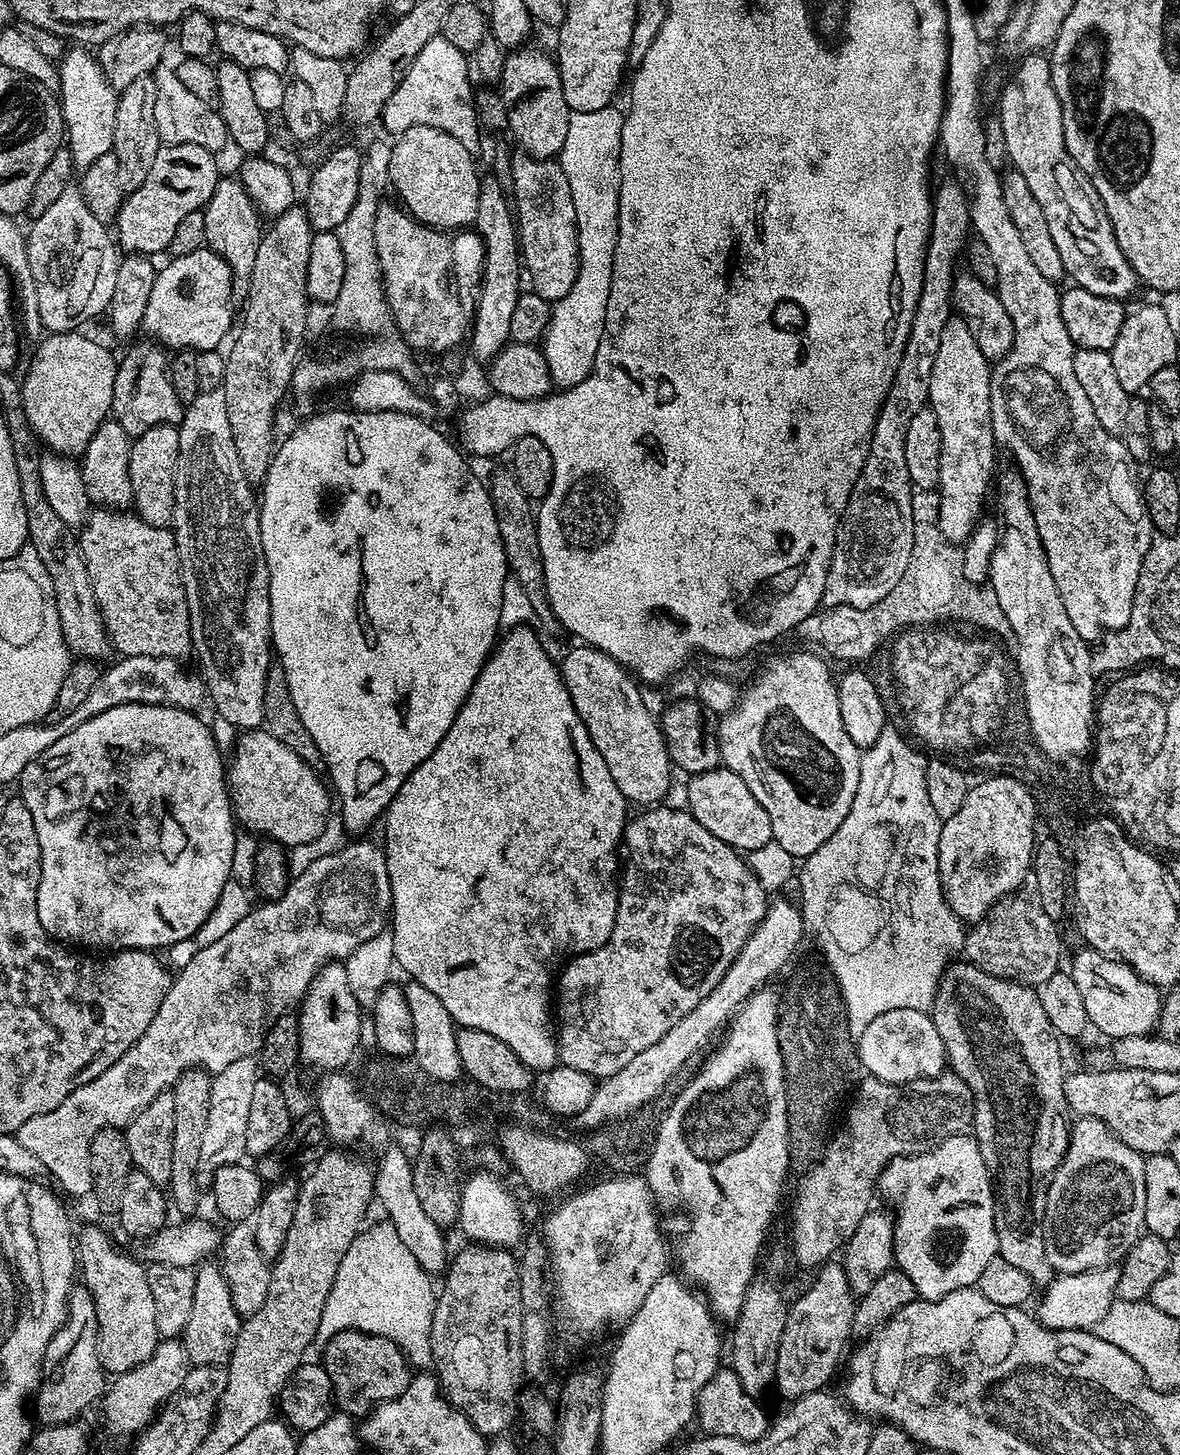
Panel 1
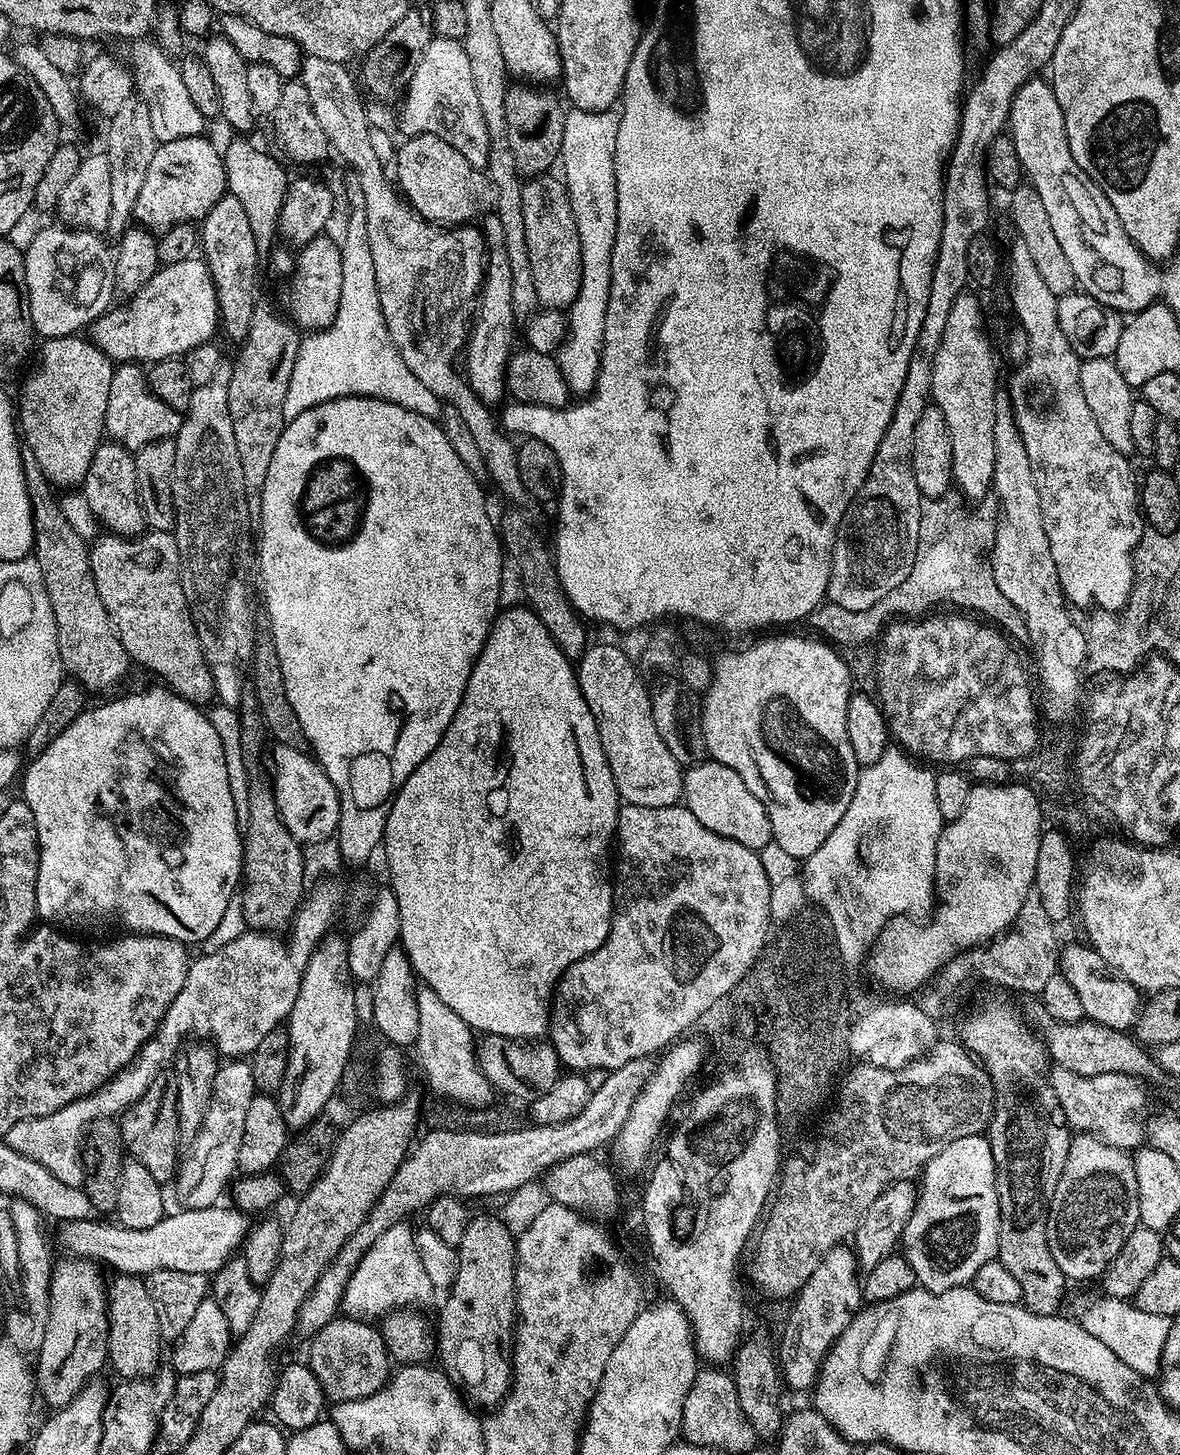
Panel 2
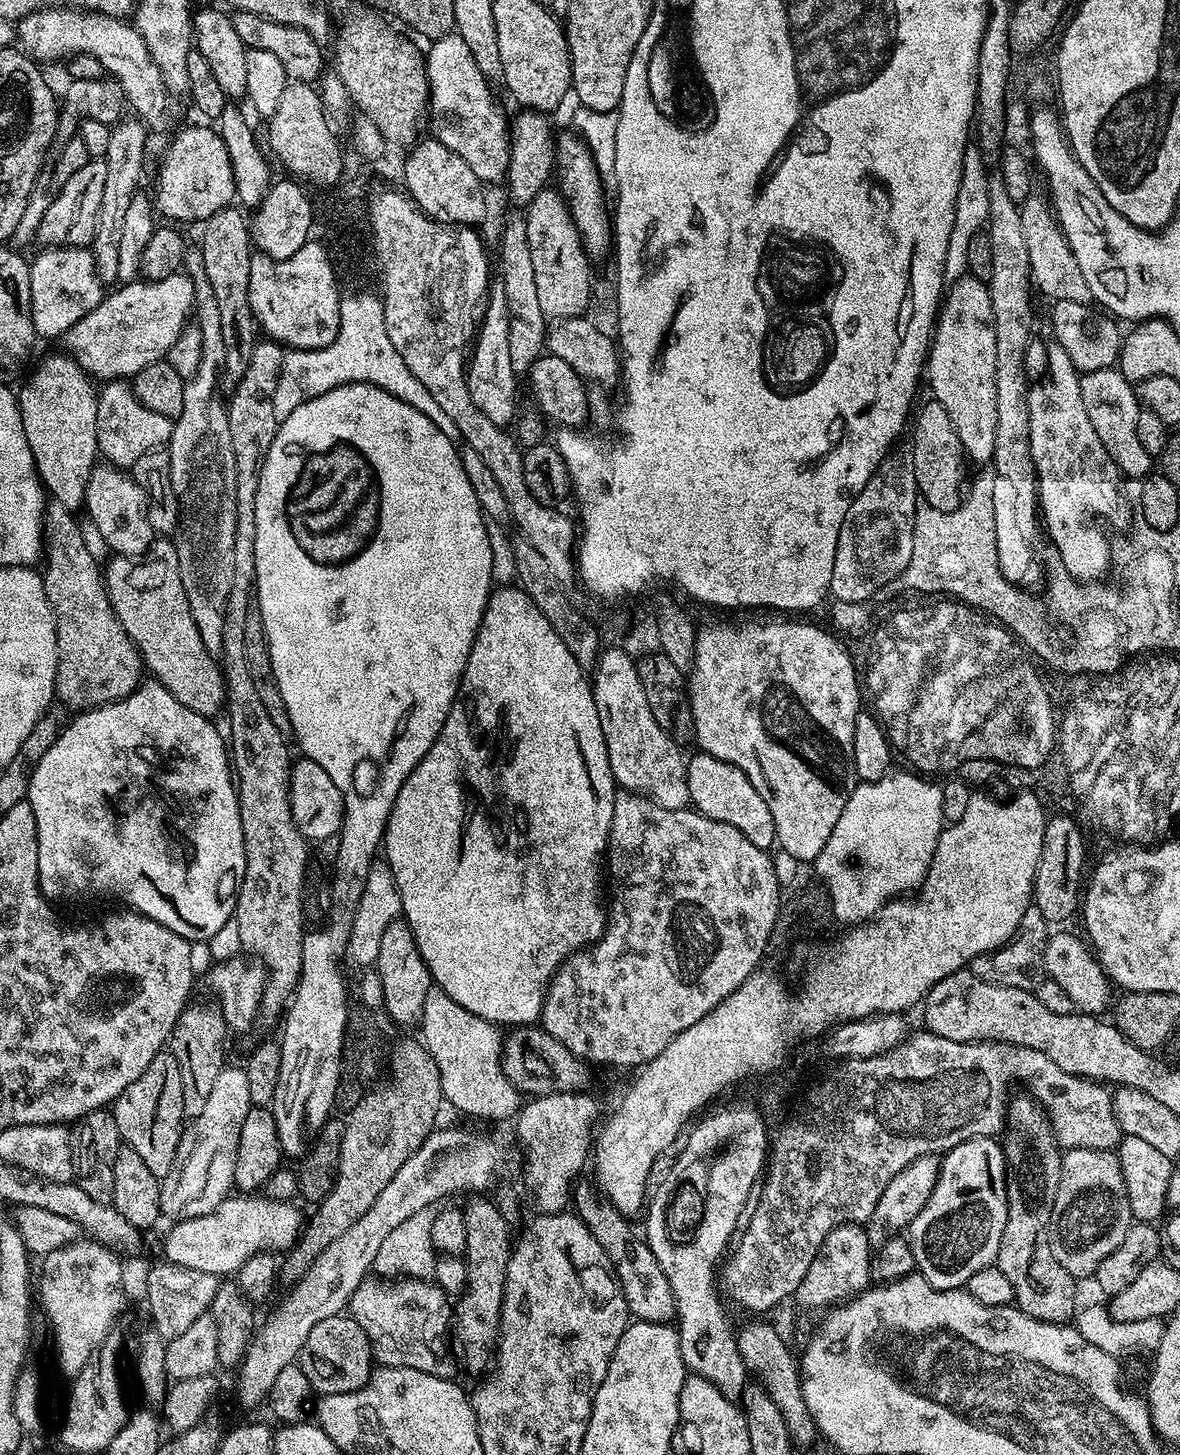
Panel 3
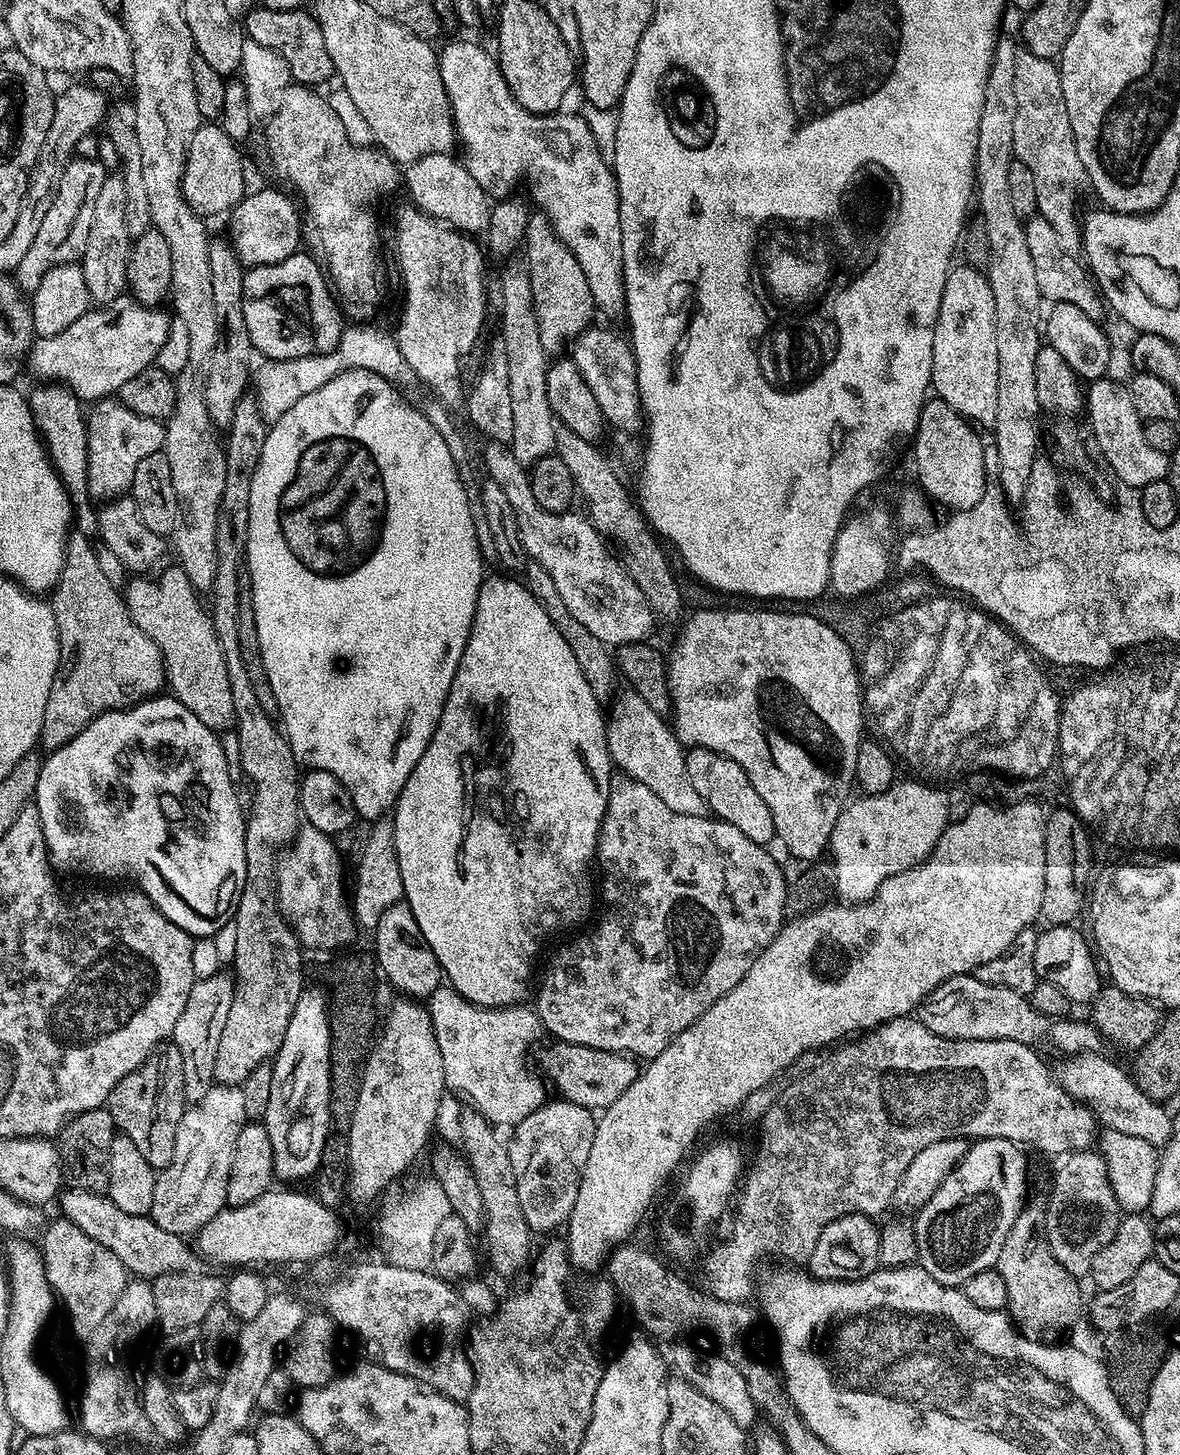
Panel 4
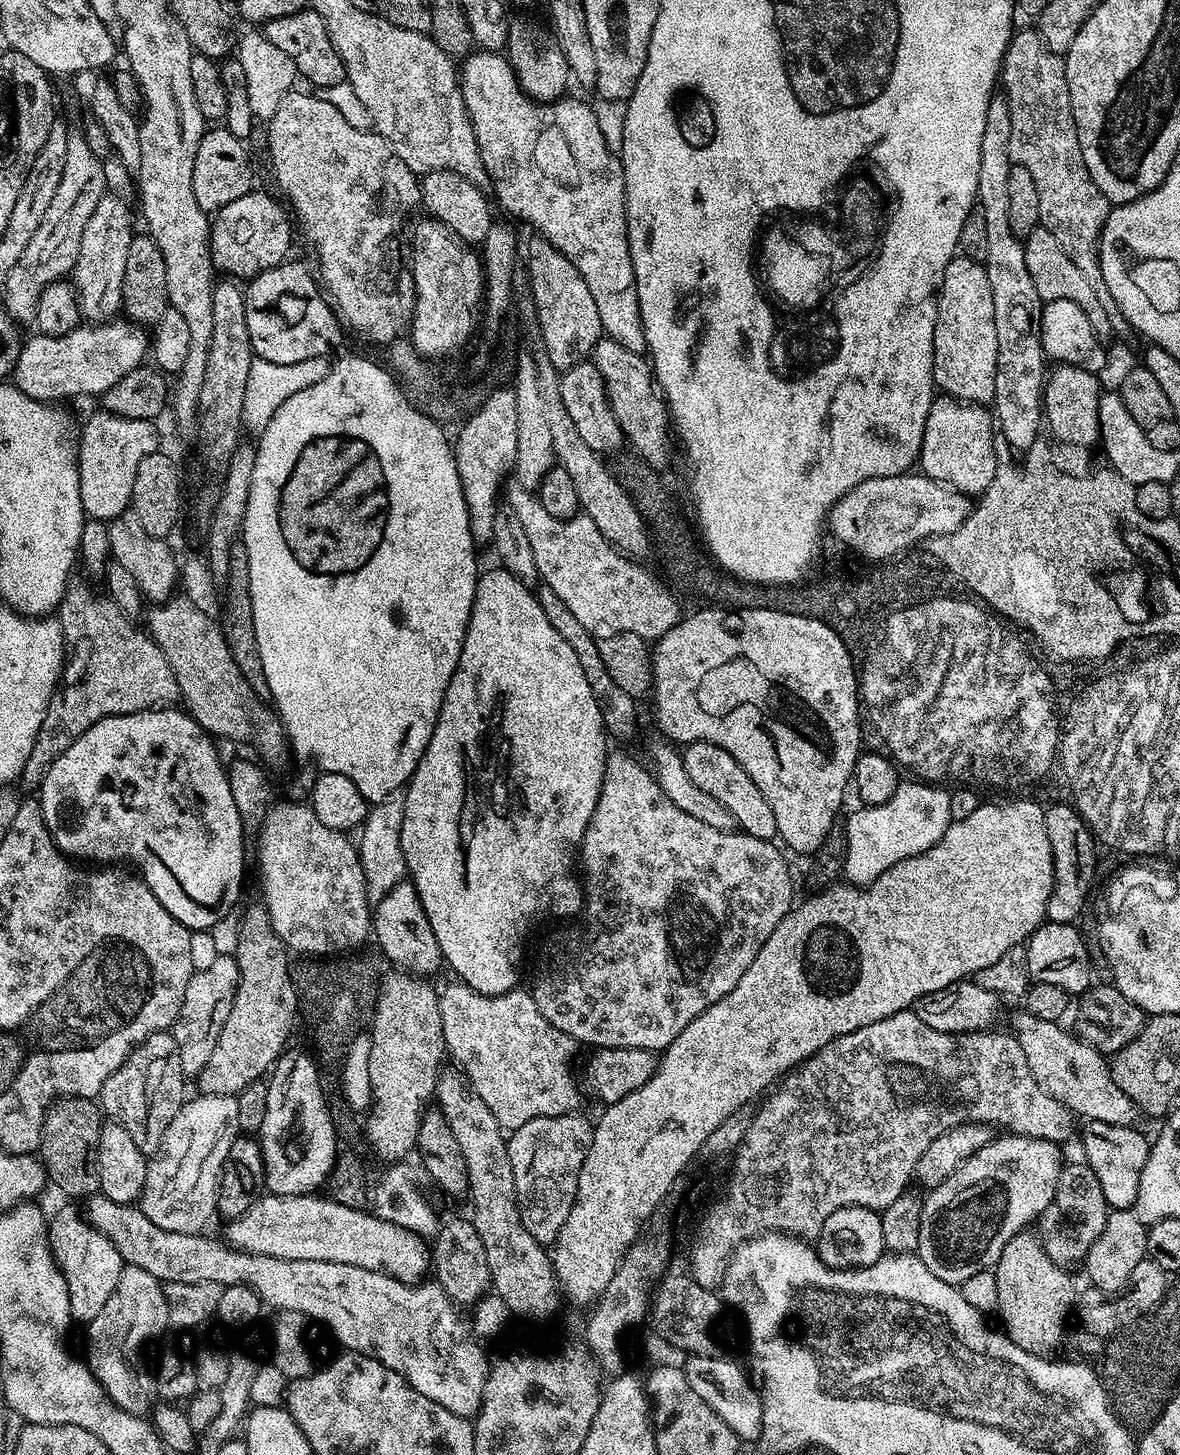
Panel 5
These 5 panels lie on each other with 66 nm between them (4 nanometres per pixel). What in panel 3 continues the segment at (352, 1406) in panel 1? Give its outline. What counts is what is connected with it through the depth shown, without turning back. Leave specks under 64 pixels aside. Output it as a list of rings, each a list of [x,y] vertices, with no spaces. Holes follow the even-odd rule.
[[[348,1314],[325,1318],[314,1326],[306,1337],[298,1363],[317,1397],[358,1390],[372,1377],[374,1367],[370,1340],[362,1326],[358,1326]]]

